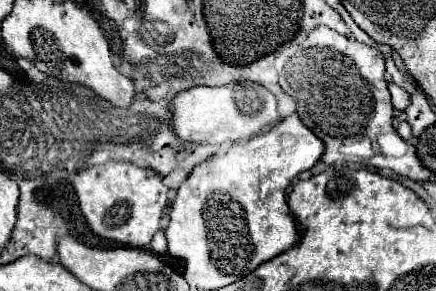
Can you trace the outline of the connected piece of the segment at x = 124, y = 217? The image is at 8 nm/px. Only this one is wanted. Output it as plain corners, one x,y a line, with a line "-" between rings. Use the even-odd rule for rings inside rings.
105,162
75,174
71,184
77,192
81,212
97,236
147,248
161,230
161,218
169,204
169,188
163,184
159,172
131,162

